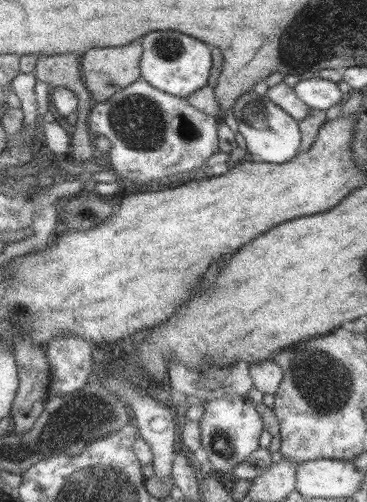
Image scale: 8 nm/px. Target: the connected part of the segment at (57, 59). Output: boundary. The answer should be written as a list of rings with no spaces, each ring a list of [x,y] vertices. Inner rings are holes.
[[[41,54],[41,56],[36,57],[33,73],[38,80],[45,82],[51,88],[61,86],[61,88],[71,90],[77,97],[76,112],[85,116],[92,105],[92,101],[82,80],[77,54],[65,54],[65,56]]]

